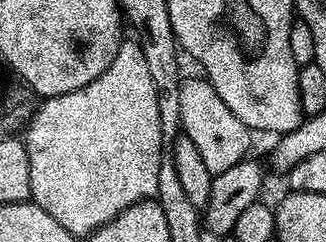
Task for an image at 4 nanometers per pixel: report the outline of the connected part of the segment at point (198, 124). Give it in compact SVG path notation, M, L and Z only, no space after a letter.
M186 78L181 84L179 93L179 107L181 113L181 130L191 141L195 141L195 149L199 149L199 154L207 165L212 175L216 176L224 170L231 169L231 165L242 163L250 154L249 138L251 132L249 128L223 105L219 93L204 78Z

